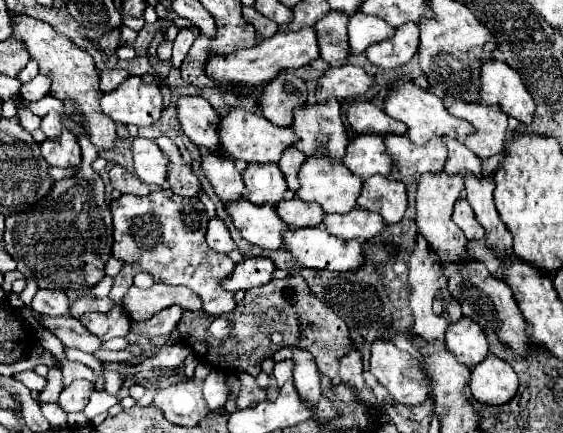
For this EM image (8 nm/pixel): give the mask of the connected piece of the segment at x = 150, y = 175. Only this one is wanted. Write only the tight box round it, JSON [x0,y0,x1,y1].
[133,138,169,186]

